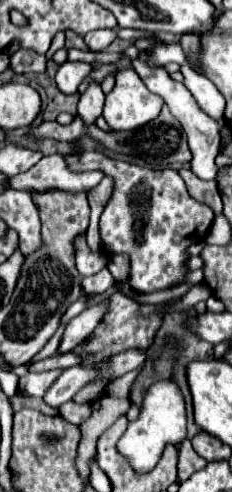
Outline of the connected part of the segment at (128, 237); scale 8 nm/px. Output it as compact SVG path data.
M81 152L77 156L63 154L69 170L101 170L113 178L113 192L103 208L99 230L103 248L109 254L129 254L129 284L139 294L165 290L185 276L185 248L201 242L215 218L213 210L195 200L177 170L151 170L123 160L111 160L99 152Z

